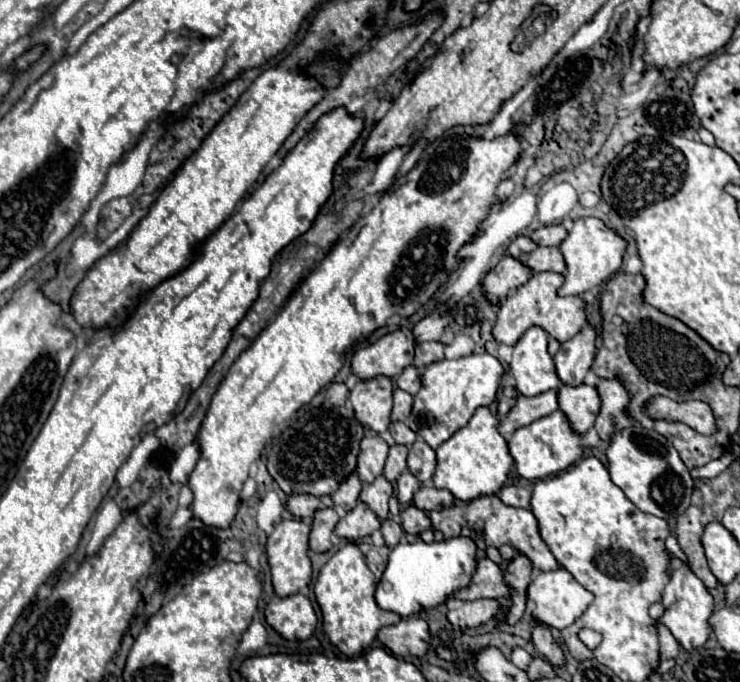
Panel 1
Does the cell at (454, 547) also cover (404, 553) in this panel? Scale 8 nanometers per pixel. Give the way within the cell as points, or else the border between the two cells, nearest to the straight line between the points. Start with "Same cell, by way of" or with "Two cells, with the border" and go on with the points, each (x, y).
Same cell, by way of (437, 565)

